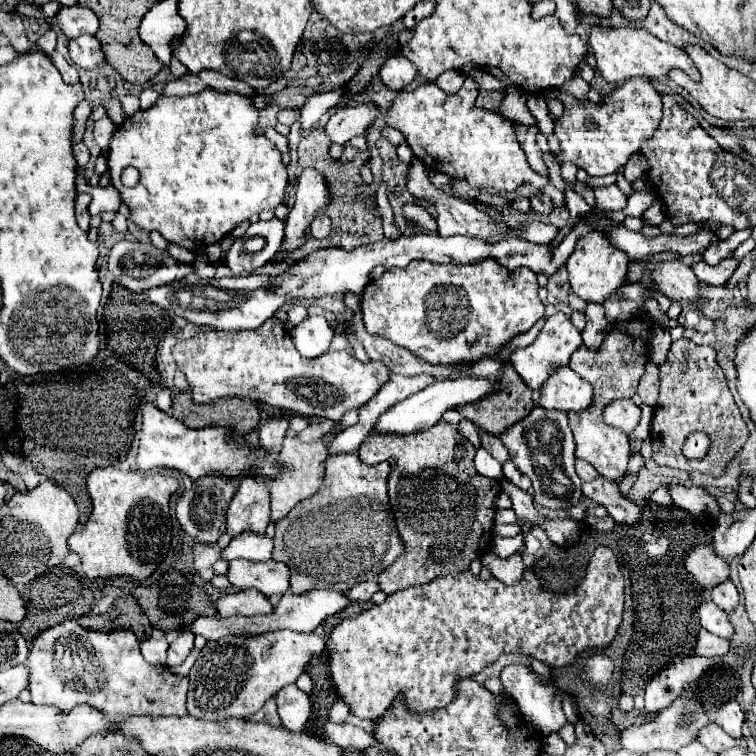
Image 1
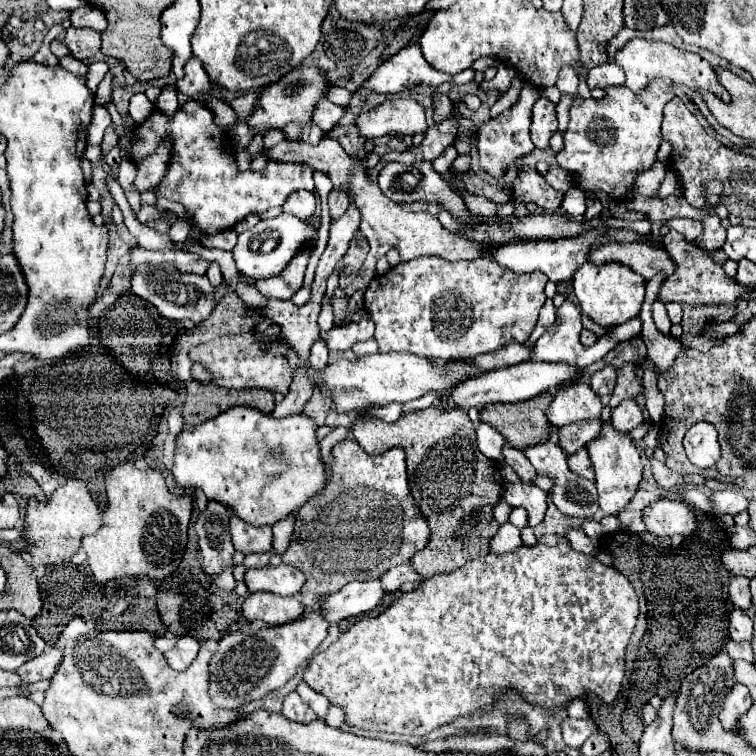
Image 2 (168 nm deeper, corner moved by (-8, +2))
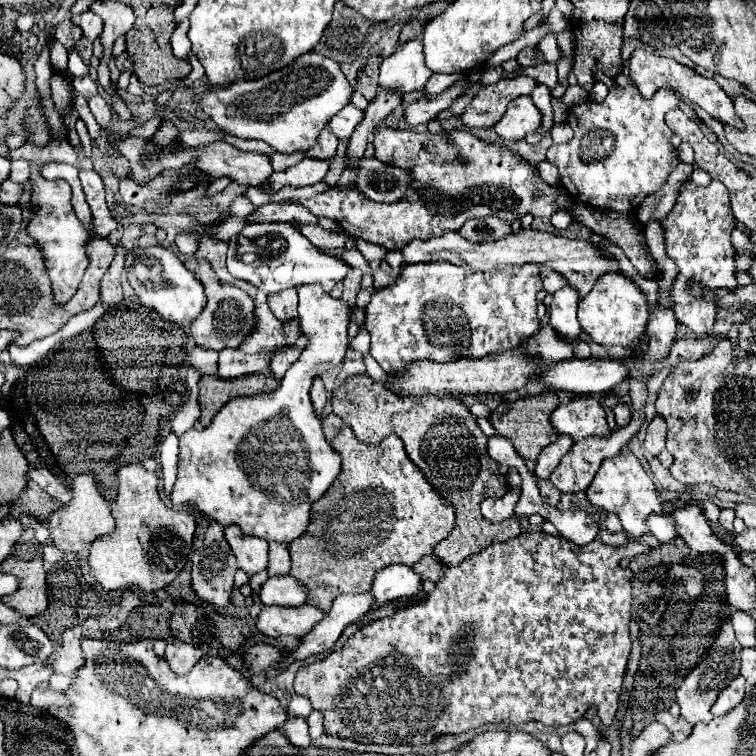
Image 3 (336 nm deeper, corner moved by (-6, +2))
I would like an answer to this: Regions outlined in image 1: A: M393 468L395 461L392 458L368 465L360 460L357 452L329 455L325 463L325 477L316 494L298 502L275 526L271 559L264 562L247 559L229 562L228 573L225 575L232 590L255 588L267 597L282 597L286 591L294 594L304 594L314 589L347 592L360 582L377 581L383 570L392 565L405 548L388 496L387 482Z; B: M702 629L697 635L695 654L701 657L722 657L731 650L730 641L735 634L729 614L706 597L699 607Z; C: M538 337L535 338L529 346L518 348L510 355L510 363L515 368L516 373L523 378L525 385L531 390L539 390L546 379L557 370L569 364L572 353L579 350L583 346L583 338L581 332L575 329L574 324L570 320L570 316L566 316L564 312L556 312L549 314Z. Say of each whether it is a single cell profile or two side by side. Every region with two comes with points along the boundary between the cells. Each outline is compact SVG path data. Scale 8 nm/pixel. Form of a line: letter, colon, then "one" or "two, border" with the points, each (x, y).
A: two, border (270, 559), (283, 561), (289, 567), (289, 590)
B: two, border (702, 629), (705, 628), (718, 636), (725, 637), (729, 641)
C: one

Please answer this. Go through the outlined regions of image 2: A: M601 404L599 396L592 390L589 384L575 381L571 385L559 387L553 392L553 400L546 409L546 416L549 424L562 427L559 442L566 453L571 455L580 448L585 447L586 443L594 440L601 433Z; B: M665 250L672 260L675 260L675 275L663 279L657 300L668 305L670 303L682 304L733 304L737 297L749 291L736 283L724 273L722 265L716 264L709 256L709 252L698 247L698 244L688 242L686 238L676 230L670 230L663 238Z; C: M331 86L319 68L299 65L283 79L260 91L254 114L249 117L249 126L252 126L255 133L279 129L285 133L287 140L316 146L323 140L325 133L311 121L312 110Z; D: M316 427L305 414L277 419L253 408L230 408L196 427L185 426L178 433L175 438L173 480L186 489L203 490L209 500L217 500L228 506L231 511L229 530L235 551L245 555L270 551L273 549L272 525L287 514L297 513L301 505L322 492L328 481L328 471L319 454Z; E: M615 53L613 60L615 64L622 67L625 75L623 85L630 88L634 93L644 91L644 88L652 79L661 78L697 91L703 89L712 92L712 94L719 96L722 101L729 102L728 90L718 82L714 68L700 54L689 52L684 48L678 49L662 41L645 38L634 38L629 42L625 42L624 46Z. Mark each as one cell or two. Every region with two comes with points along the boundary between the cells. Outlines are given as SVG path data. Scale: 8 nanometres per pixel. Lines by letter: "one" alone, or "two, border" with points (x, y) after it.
A: two, border (599, 418), (579, 419), (566, 423), (562, 427)
B: one
C: one
D: two, border (231, 513), (235, 513), (254, 525), (265, 523), (271, 525)
E: one

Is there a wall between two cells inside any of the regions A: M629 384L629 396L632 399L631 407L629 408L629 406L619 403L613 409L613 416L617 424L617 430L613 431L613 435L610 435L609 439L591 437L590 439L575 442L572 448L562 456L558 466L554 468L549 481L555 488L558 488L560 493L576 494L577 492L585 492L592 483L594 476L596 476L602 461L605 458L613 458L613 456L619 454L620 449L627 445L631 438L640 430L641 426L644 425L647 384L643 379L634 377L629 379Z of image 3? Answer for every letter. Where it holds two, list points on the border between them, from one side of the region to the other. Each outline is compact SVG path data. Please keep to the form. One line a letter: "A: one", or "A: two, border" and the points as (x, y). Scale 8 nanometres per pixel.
A: two, border (631, 407), (632, 416), (630, 420), (624, 427), (617, 429)

